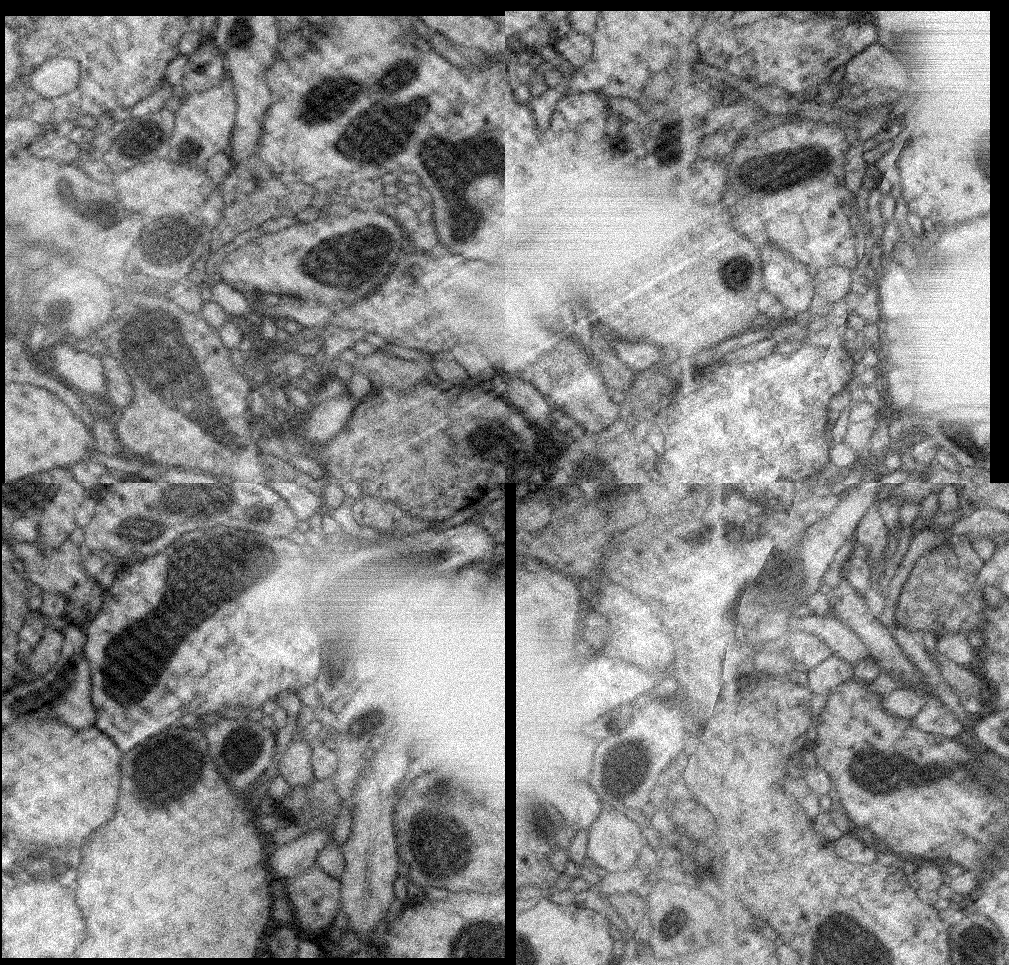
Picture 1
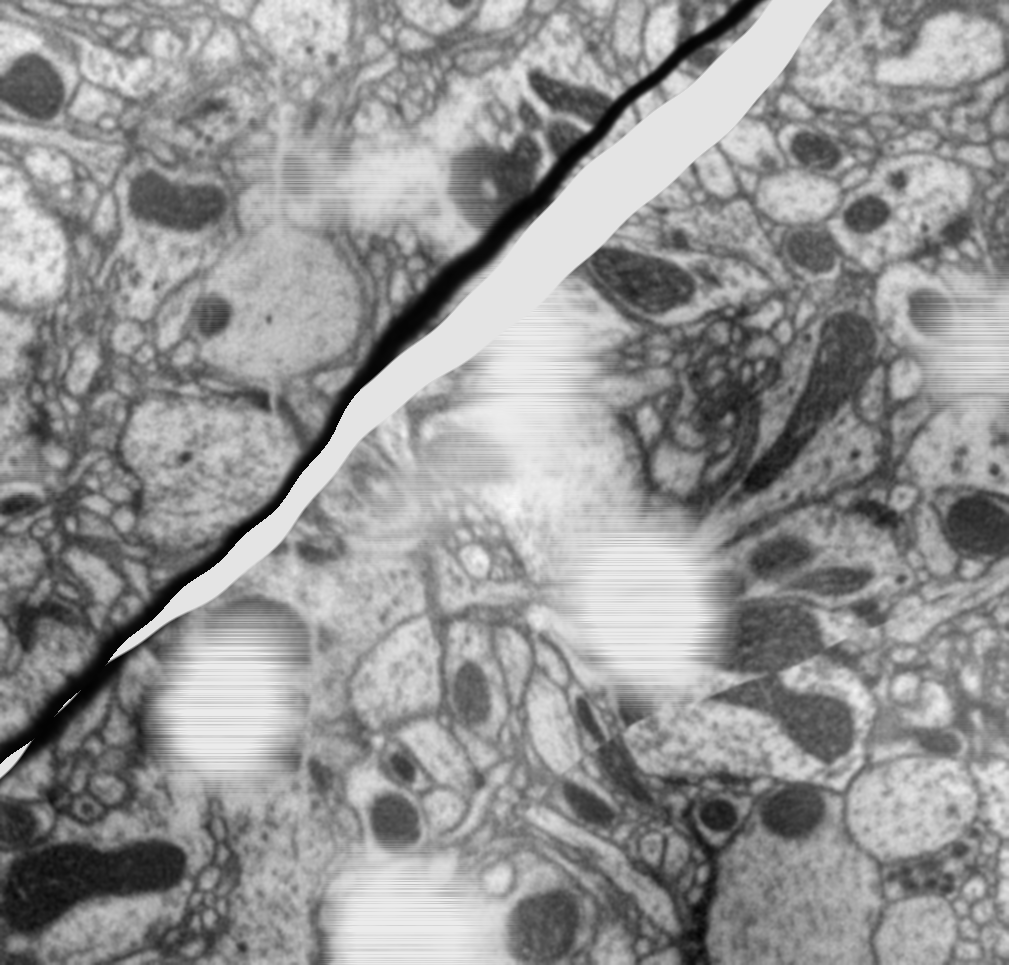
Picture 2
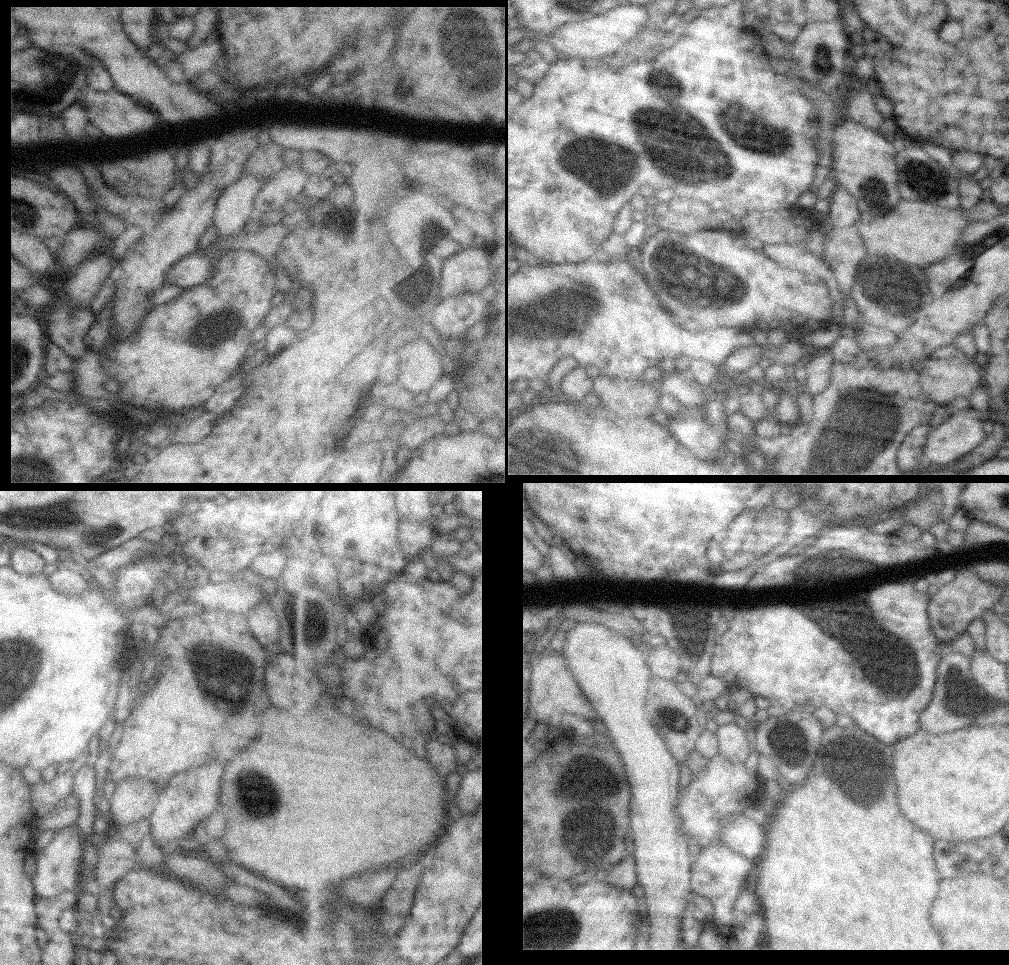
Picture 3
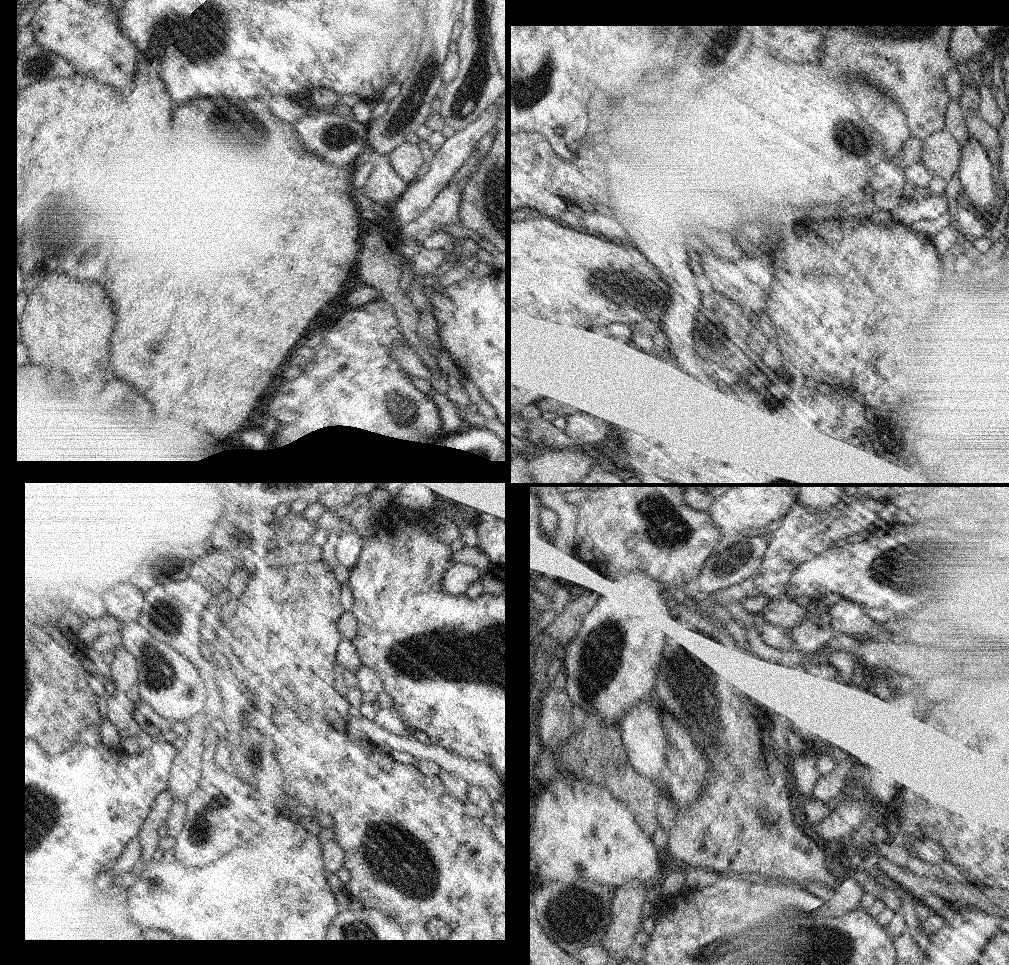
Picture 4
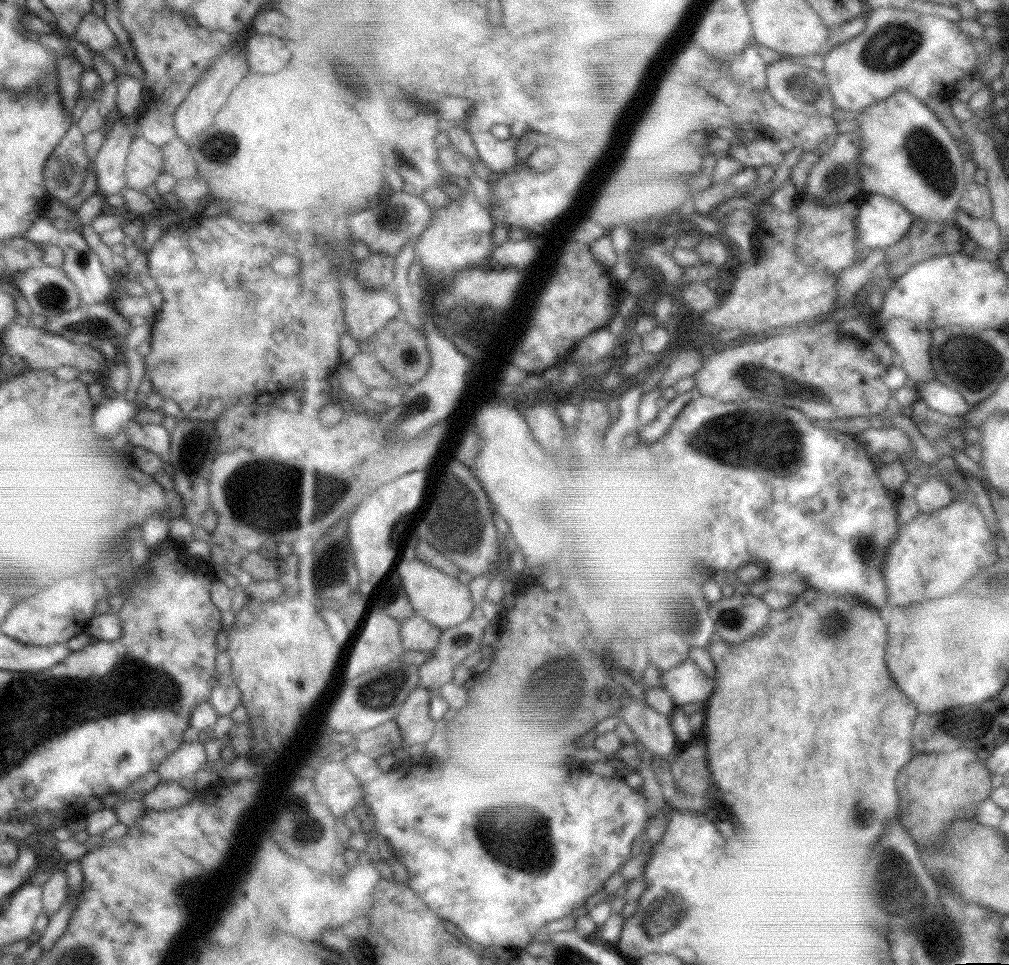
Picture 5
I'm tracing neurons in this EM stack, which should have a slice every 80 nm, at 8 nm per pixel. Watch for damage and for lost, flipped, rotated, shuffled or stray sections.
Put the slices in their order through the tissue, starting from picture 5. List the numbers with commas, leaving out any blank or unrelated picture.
5, 4, 2, 1, 3

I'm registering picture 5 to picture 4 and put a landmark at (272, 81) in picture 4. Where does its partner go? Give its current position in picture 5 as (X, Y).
(801, 574)

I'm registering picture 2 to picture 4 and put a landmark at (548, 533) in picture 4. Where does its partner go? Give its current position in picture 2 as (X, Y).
(990, 210)

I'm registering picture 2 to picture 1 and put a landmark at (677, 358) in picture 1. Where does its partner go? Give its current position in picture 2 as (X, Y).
(282, 390)

